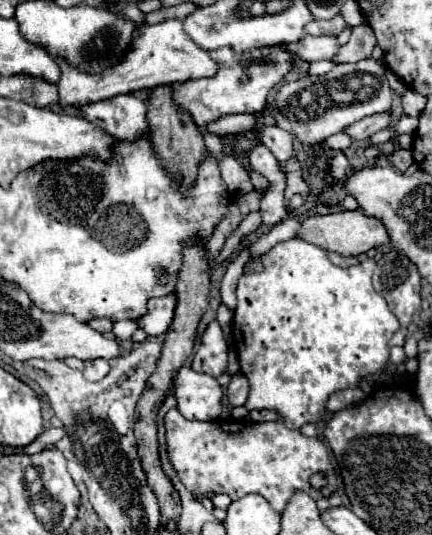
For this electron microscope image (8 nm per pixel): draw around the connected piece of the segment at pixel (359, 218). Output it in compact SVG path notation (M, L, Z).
M339 211L339 213L331 213L331 215L323 215L323 217L321 215L307 217L301 223L297 237L305 239L317 247L323 247L327 251L337 251L341 255L361 255L373 247L389 243L389 233L385 231L385 225L379 219L365 215L363 211Z

